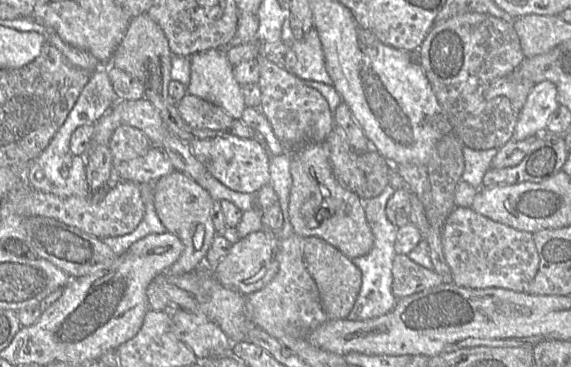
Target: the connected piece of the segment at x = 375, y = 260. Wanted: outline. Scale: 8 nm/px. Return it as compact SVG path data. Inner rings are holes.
M388 184L379 196L364 202L365 215L374 236L374 244L367 255L351 259L361 272L361 288L347 320L363 321L386 315L398 301L392 292L392 266L397 255L394 245L399 228L393 225L386 215L387 202L395 191L396 189Z

